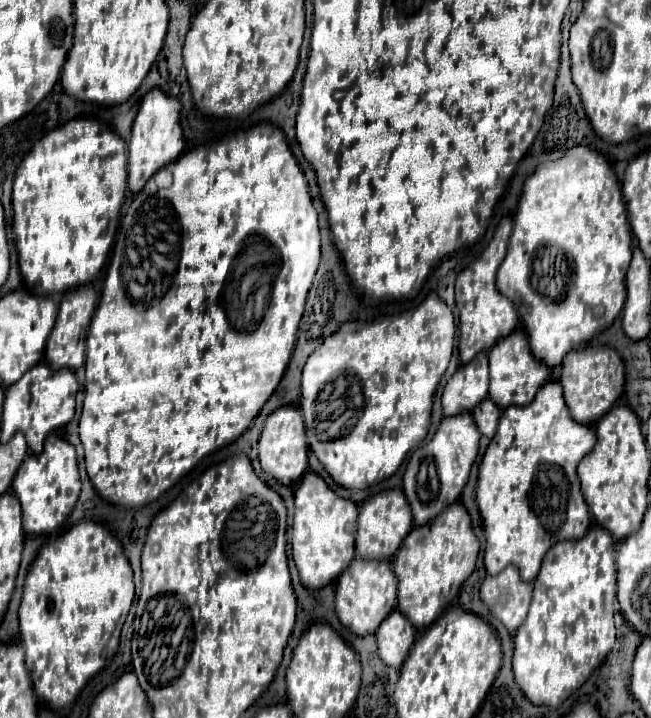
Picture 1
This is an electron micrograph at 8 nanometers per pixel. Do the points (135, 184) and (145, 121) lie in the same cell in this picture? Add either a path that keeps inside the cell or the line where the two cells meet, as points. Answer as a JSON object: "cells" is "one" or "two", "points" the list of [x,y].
{"cells":"one","points":[[136,134]]}

